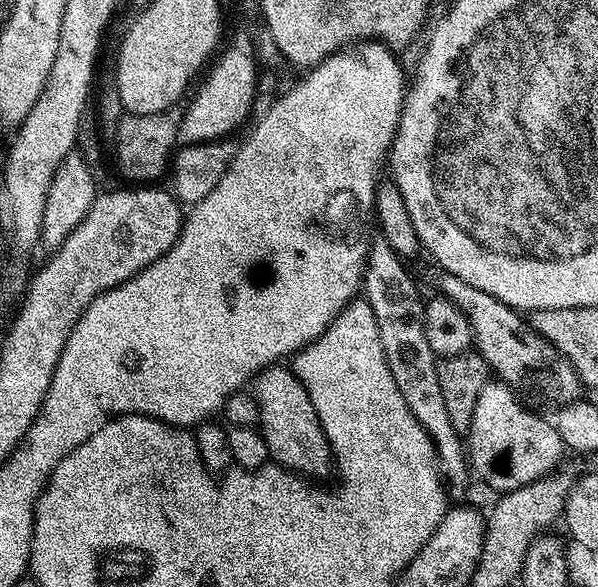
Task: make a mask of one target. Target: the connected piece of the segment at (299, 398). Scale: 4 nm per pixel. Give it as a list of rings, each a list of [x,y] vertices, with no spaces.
[[[280,364],[269,366],[252,382],[252,393],[258,401],[260,429],[270,453],[269,461],[293,474],[301,474],[307,480],[326,480],[322,478],[332,474],[332,455],[320,416],[316,416],[316,408],[304,384],[289,367],[284,367]]]

